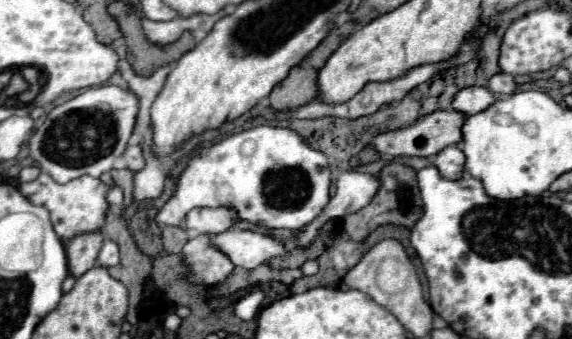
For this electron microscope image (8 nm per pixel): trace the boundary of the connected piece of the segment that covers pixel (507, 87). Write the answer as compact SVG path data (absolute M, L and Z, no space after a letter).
M496 74L490 78L488 82L488 90L494 94L494 96L504 96L504 94L512 94L516 90L516 82L510 74Z

